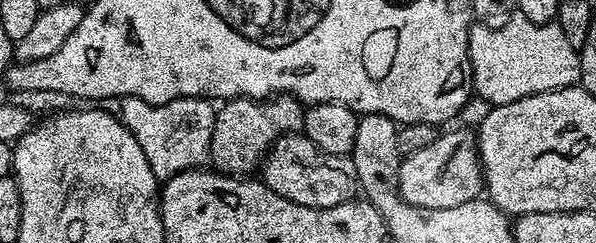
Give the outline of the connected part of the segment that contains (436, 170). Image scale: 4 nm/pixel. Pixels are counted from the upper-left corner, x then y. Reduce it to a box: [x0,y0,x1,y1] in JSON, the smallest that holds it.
[399,129,484,209]

